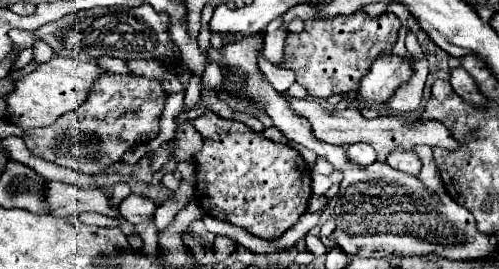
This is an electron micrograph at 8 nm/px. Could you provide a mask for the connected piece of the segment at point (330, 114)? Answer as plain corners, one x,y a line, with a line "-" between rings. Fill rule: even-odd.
287,97
291,107
309,119
313,133
317,139
333,145
351,145
357,141
369,143
377,151
377,161
385,161
389,151
393,147
401,147
405,151
413,151
417,145
429,145
429,147
443,147
447,151
457,151
459,143
455,135
439,121
425,121
425,119
411,119
407,115
385,115
377,119
365,119
359,111
355,109
343,109
343,111
327,111
321,105
309,101
309,99
291,99

